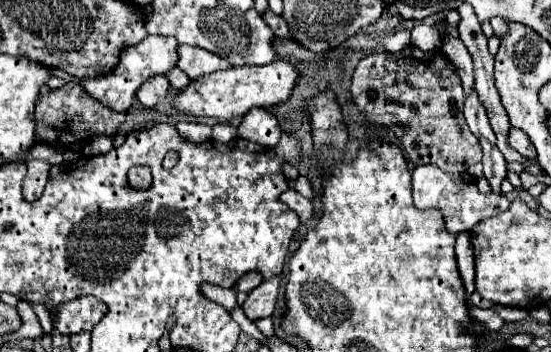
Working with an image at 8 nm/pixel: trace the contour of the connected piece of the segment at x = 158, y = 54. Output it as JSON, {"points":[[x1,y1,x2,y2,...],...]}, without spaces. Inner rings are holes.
{"points":[[148,36,144,38,140,44,136,46,130,46,122,52,120,56,120,62,118,66,110,72,110,74,104,74,102,78,74,78,62,70,54,70,56,76,60,76,64,82,72,82,72,84,80,84,88,94,92,94,92,98,100,100,104,106,108,106,110,110,116,110,116,112,128,112,132,110,132,104,134,104,134,96,136,96,136,90,152,76,156,74,168,74,168,70,172,70,176,66,176,48,178,48,178,42,174,38,168,38,168,36]]}

